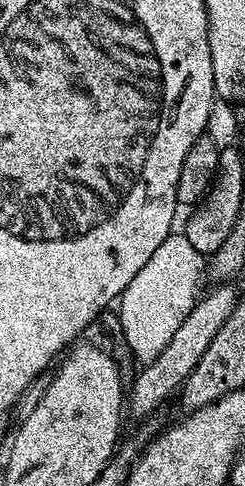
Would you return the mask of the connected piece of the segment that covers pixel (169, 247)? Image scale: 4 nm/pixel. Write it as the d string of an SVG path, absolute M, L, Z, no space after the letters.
M173 231L169 233L166 239L162 239L159 247L154 247L154 255L150 255L149 261L142 266L142 271L138 271L138 275L134 275L134 279L130 279L126 291L118 299L118 306L120 305L118 316L124 332L125 342L137 362L140 360L140 363L147 363L158 359L158 354L166 348L166 343L170 343L174 331L178 331L182 319L186 319L186 315L190 315L190 311L195 307L202 293L200 280L205 280L205 277L205 254L194 251L190 239L186 239L183 232Z

